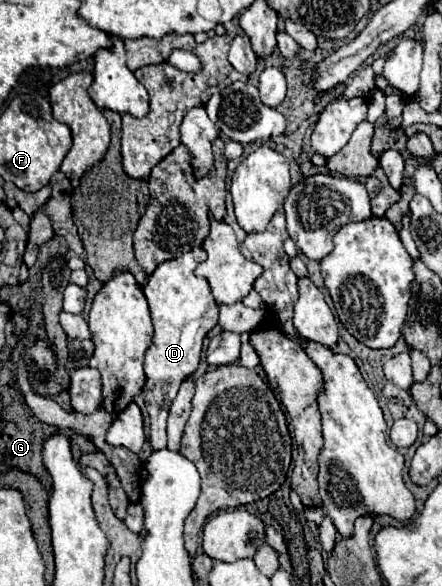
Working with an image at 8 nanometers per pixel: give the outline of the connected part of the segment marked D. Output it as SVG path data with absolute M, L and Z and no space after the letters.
M202 247L194 248L175 260L163 262L149 276L149 282L143 286L145 298L151 308L151 318L155 326L153 342L145 354L145 376L147 382L143 386L143 400L151 418L149 424L149 440L153 450L167 448L167 414L169 406L175 400L179 386L185 378L189 378L201 360L203 338L219 320L219 308L209 292L209 284L205 278L197 278L193 272L197 262L192 255L207 255Z

